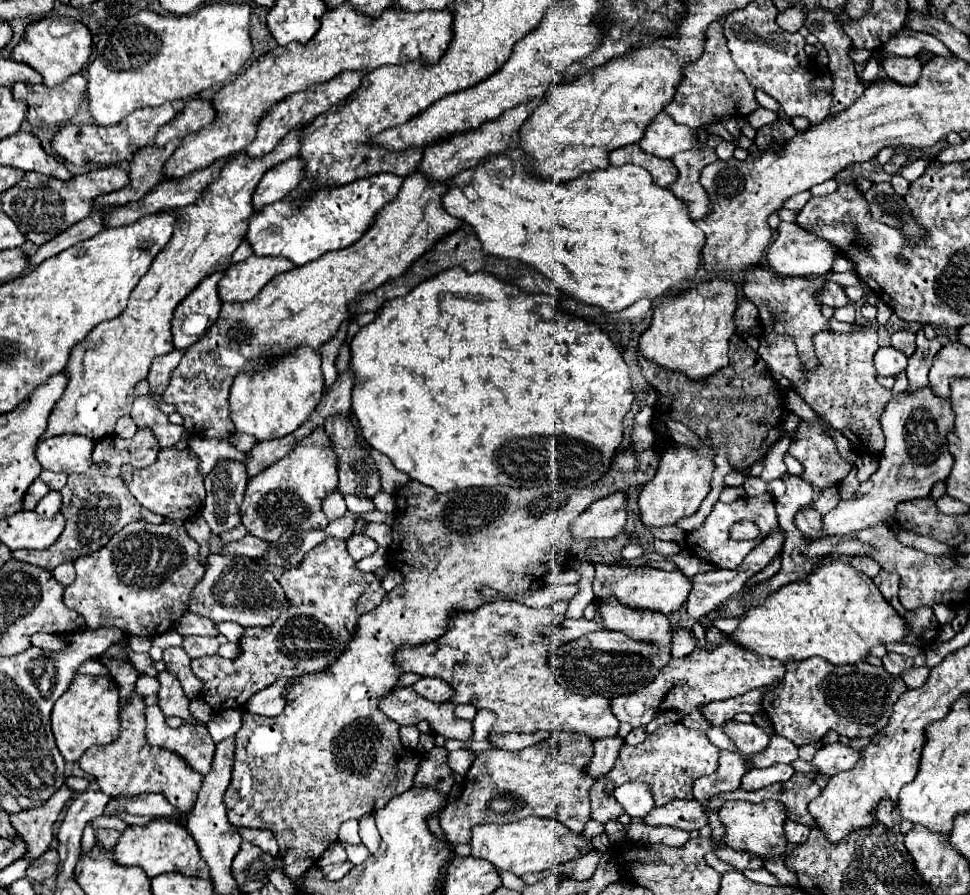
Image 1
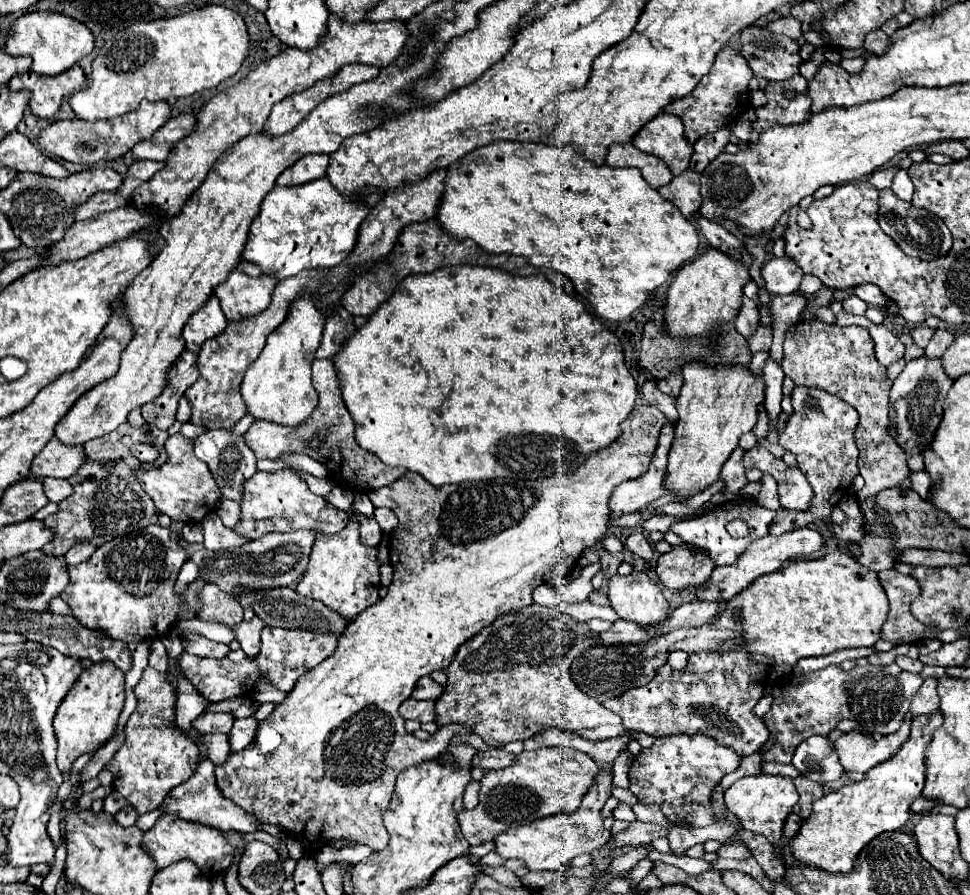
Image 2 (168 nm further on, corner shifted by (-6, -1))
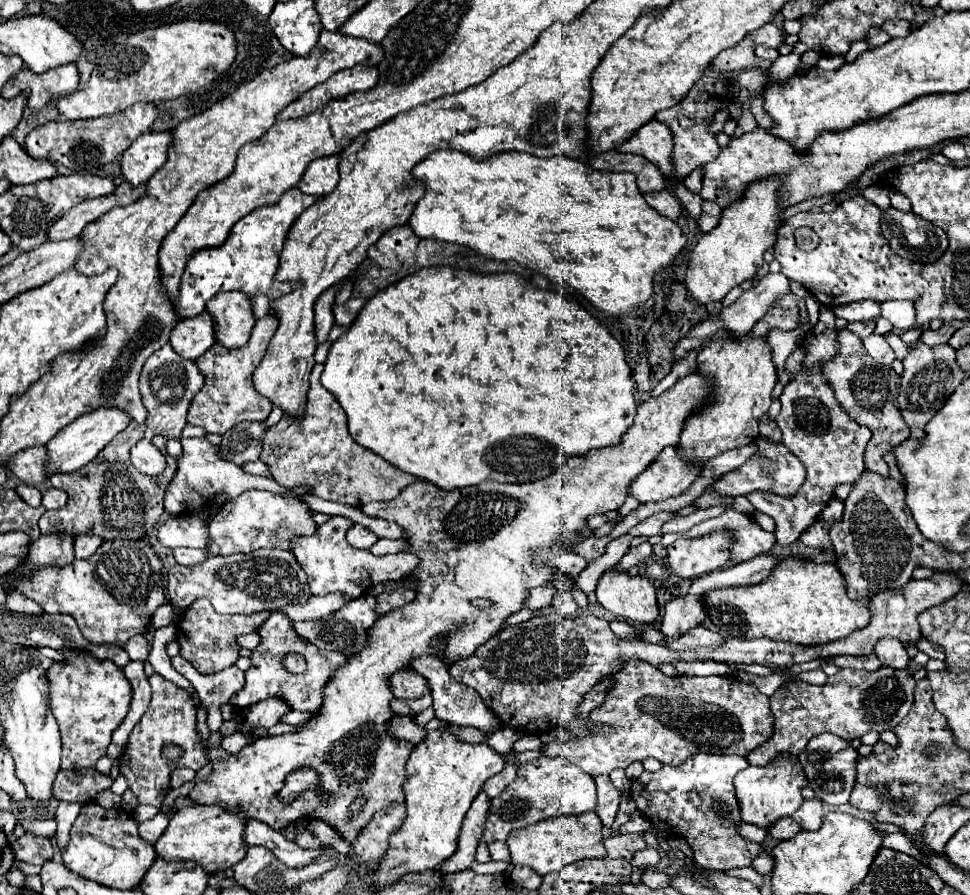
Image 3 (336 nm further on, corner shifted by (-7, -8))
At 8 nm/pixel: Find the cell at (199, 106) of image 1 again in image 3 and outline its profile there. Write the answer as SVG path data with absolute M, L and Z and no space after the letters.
M146 132L144 136L138 136L122 154L120 168L124 178L132 186L150 180L152 174L166 162L172 140L172 132Z

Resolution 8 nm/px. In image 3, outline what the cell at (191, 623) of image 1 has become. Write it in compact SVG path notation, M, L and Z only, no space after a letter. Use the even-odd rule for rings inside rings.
M272 612L270 618L256 628L256 634L260 636L260 644L252 650L252 666L246 670L246 686L242 688L242 692L238 692L230 704L238 706L238 708L246 708L250 704L256 704L260 700L266 698L280 698L284 700L292 710L300 710L300 712L314 712L314 708L320 706L322 702L322 688L328 682L328 676L332 670L336 670L340 664L344 664L346 656L340 656L340 652L328 652L328 650L320 650L314 644L302 640L294 628L290 626L288 616L284 616L282 612ZM286 652L298 652L306 658L308 662L308 670L302 676L294 676L290 672L284 670L282 666L282 656Z

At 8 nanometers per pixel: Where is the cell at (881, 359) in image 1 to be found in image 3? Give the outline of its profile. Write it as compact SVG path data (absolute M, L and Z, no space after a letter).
M870 334L868 338L864 338L864 348L868 350L868 354L878 362L878 364L892 364L896 360L894 350L890 348L890 344L886 342L886 336L878 336L878 334Z

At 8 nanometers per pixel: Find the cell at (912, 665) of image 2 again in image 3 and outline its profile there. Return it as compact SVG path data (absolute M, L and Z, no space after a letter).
M884 638L876 644L874 654L880 658L880 662L888 668L910 672L910 656L906 652L906 646L900 640Z

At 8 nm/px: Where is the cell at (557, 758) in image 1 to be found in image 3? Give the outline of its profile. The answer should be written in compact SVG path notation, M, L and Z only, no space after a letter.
M540 756L518 768L516 778L506 786L506 790L492 798L490 812L484 824L480 842L490 844L494 840L504 842L508 834L516 828L536 824L552 816L572 816L596 808L596 784L590 774L564 758Z

